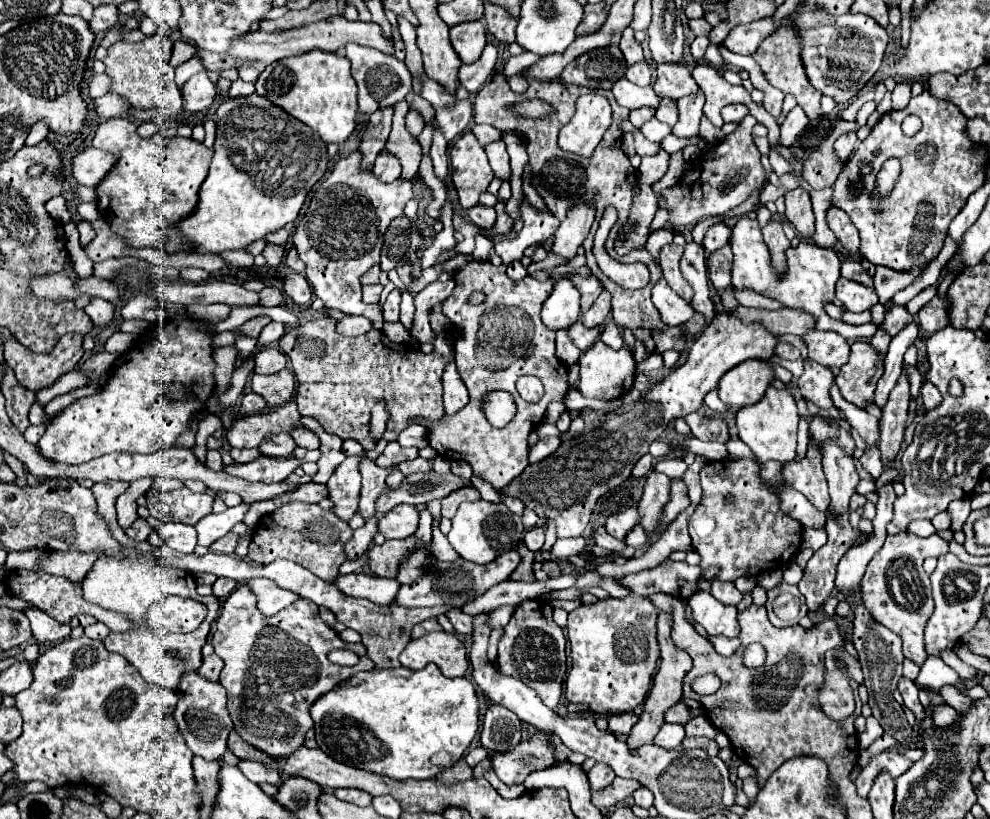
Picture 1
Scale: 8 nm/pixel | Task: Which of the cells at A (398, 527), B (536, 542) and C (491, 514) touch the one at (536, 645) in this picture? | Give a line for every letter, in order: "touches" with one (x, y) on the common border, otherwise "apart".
A: apart
B: apart
C: apart

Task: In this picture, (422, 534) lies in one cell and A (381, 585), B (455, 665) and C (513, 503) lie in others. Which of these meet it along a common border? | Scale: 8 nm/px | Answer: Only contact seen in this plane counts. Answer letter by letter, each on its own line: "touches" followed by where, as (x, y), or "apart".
A: touches (383, 576)
B: apart
C: apart

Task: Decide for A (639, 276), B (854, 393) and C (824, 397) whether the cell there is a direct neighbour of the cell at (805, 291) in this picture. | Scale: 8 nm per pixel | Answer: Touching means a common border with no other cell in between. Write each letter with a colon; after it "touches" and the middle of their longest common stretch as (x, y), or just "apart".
A: apart
B: touches (859, 340)
C: apart

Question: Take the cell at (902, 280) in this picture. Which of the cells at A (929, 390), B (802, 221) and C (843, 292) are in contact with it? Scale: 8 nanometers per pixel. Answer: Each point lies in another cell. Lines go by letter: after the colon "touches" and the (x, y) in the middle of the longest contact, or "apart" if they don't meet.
A: apart
B: apart
C: touches (876, 294)

